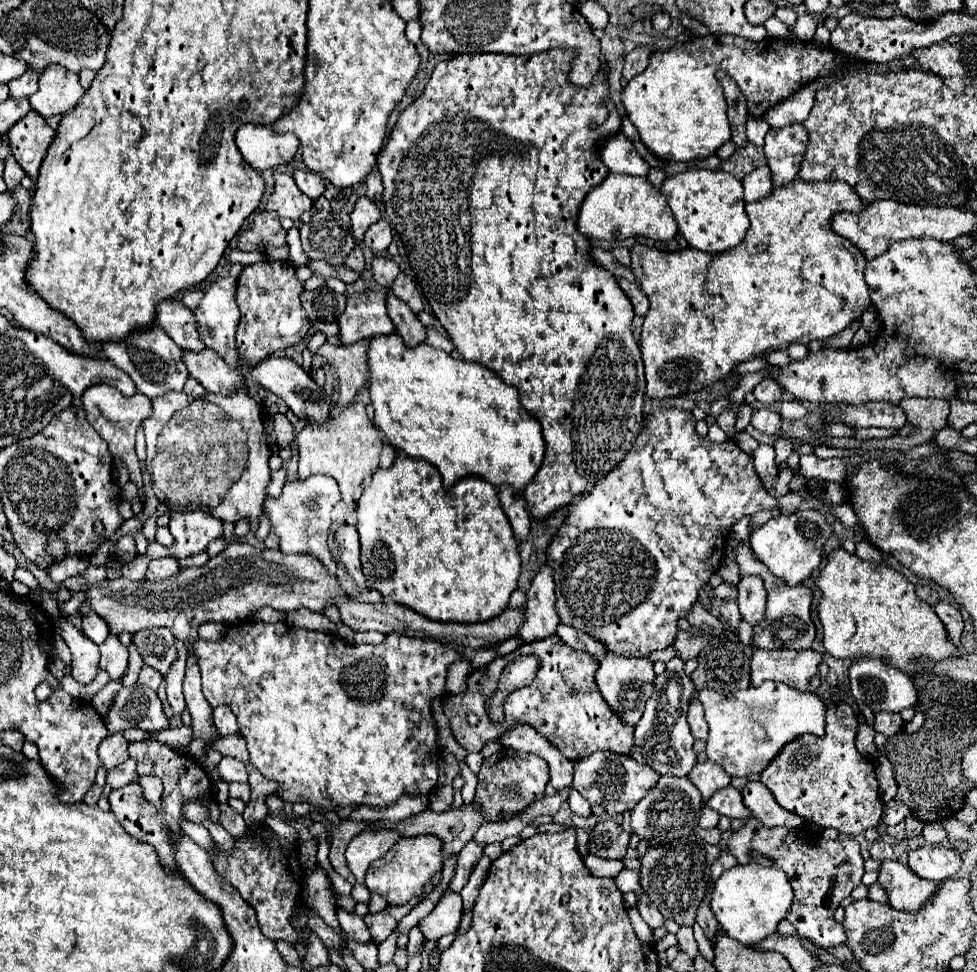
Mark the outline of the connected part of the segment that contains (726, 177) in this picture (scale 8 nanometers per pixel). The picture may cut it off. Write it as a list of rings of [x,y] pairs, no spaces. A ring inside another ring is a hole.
[[[688,170],[668,176],[660,192],[668,198],[668,206],[678,222],[678,232],[692,248],[704,252],[724,252],[742,242],[748,230],[748,216],[744,212],[742,184],[724,170]]]

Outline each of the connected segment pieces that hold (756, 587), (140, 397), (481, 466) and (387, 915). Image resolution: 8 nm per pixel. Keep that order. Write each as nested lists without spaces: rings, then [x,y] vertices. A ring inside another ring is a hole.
[[[744,576],[738,584],[738,606],[740,606],[740,614],[748,624],[758,624],[764,616],[764,608],[766,608],[766,586],[764,580],[760,576]]]
[[[98,384],[98,386],[88,388],[82,394],[82,404],[86,410],[88,422],[108,442],[110,454],[114,456],[114,460],[122,462],[130,470],[130,480],[138,486],[140,498],[144,500],[142,472],[140,472],[140,462],[136,456],[136,430],[142,426],[142,422],[148,416],[152,416],[152,400],[148,396],[144,396],[142,392],[136,392],[132,398],[126,398],[124,394],[120,394],[120,390],[108,386],[108,384]]]
[[[398,334],[370,338],[366,358],[374,426],[386,434],[388,442],[396,450],[402,450],[412,458],[424,458],[436,466],[446,488],[464,476],[480,476],[494,486],[510,484],[516,492],[522,492],[532,480],[544,456],[542,428],[540,422],[522,406],[518,390],[500,380],[498,374],[478,362],[452,358],[444,350],[432,348],[426,342],[408,348]]]
[[[412,900],[412,904],[406,904],[406,906],[389,906],[386,909],[374,914],[364,917],[364,922],[372,934],[372,944],[380,944],[384,942],[390,932],[394,930],[394,926],[398,924],[398,920],[408,914],[420,900]]]

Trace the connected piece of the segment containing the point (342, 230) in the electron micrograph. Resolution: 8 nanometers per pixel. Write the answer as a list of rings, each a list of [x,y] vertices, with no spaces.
[[[326,210],[314,212],[312,220],[300,226],[300,240],[310,260],[324,260],[332,266],[342,266],[356,246],[348,224]]]

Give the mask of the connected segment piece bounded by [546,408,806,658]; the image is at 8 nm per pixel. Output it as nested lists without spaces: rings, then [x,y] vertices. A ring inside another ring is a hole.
[[[682,408],[648,414],[644,436],[636,440],[636,448],[622,458],[604,482],[576,498],[546,550],[546,564],[554,572],[560,622],[594,636],[618,656],[648,656],[654,650],[672,646],[678,618],[690,612],[698,590],[708,584],[720,566],[730,528],[742,516],[776,506],[780,506],[782,514],[792,514],[806,496],[806,492],[788,492],[780,500],[774,498],[762,488],[752,454],[746,454],[734,440],[716,444],[698,436],[694,424],[692,412]]]

